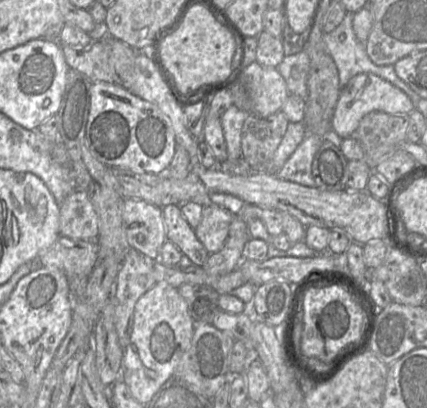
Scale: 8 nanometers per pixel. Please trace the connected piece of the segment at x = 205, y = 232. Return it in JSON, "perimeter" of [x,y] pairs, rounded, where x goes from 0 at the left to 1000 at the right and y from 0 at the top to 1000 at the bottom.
{"perimeter":[[[494,498],[480,505],[473,539],[457,559],[457,576],[492,623],[515,615],[527,600],[550,529],[511,502]]]}

